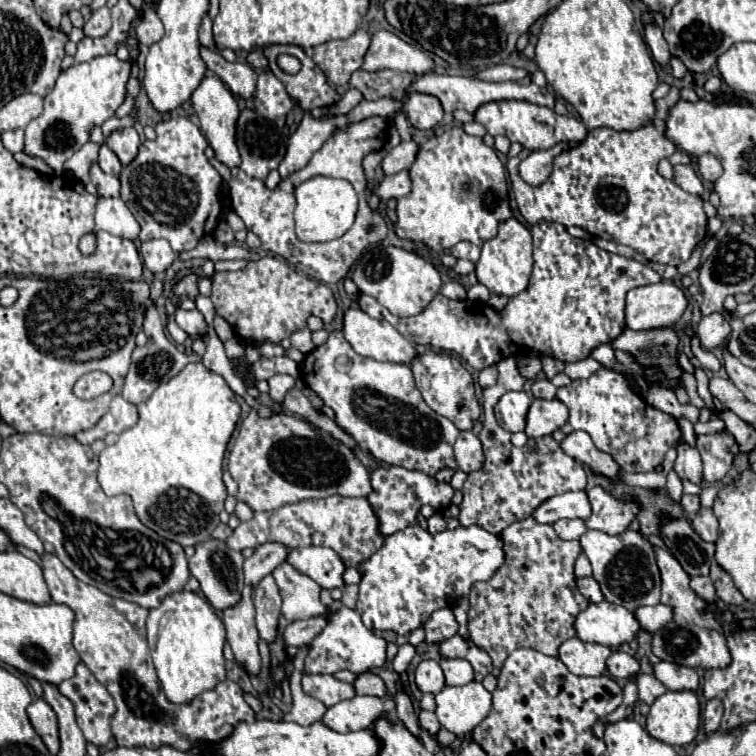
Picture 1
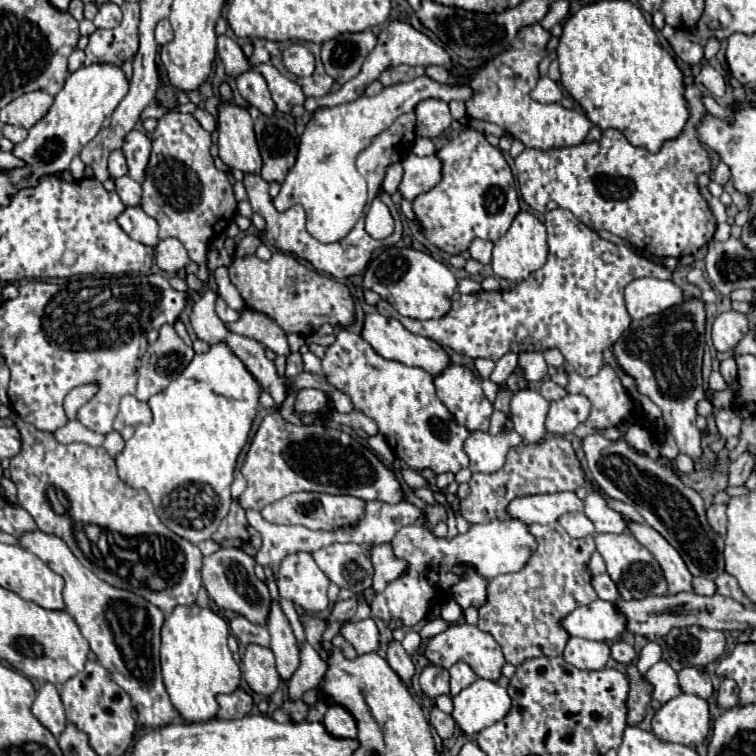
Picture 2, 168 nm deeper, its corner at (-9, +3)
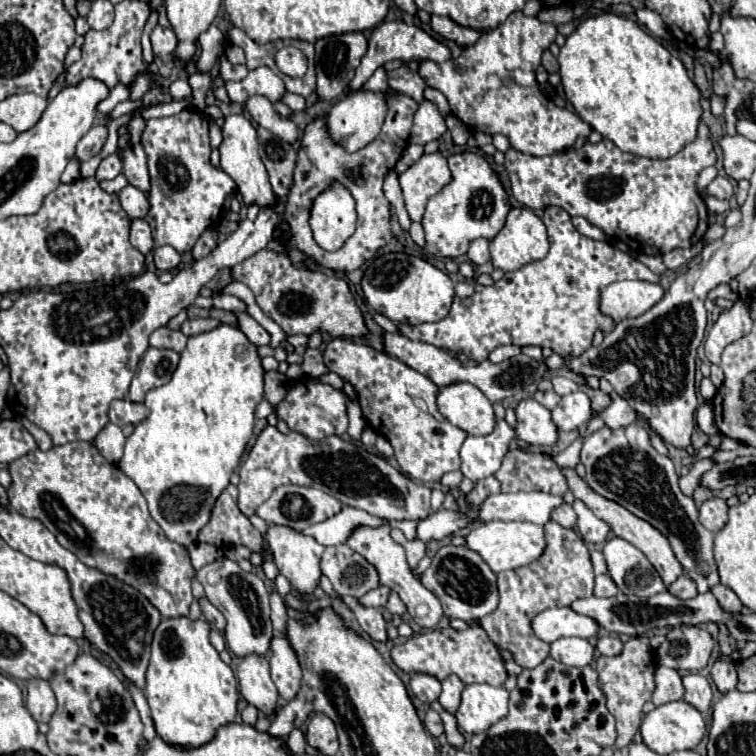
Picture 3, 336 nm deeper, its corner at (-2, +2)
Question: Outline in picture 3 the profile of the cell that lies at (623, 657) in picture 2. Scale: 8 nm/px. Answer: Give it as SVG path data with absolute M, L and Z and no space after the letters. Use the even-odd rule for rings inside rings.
M598 637L596 649L602 655L618 655L622 653L622 641L618 637Z

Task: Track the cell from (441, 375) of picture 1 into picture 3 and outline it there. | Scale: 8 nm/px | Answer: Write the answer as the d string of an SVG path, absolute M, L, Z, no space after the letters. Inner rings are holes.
M454 383L438 393L438 411L468 435L488 435L496 425L492 403L470 383Z

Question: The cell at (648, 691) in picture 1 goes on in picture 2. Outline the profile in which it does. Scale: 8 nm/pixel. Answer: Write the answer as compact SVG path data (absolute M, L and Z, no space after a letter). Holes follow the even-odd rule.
M663 660L653 664L647 670L645 680L653 686L653 694L651 696L655 700L659 700L661 704L665 704L667 700L671 700L671 698L681 694L681 688L679 688L679 682L677 682L677 672Z

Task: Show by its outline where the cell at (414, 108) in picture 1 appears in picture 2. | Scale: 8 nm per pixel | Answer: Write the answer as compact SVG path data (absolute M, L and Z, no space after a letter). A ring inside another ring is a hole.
M435 98L421 100L415 108L415 114L417 114L417 126L415 126L417 136L435 138L453 122L449 104L443 100L435 100Z

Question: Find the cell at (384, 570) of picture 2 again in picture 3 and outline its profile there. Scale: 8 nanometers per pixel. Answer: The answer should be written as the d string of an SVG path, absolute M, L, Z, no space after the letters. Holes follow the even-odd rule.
M390 523L380 525L380 527L358 525L358 527L350 533L346 545L348 545L350 549L354 549L356 553L360 553L366 561L370 561L370 563L378 569L378 573L380 573L380 585L386 585L386 587L390 587L392 591L396 591L396 593L400 595L400 599L402 599L402 601L406 603L406 607L408 607L408 613L412 615L412 619L414 619L420 627L424 627L424 629L434 629L434 627L438 625L438 621L442 619L442 615L444 615L444 613L442 613L442 607L440 607L436 595L434 595L432 591L428 591L426 587L422 587L422 583L410 573L410 567L408 567L408 563L406 563L404 547L392 539L390 531L392 531L392 525L390 525Z

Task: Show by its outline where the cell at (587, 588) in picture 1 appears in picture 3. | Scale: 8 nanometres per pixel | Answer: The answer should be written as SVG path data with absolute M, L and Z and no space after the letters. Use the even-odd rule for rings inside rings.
M598 575L596 577L596 587L594 587L594 595L598 597L614 597L618 591L616 583L610 579L610 575Z

